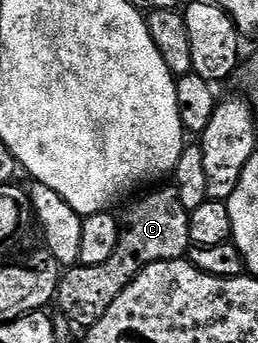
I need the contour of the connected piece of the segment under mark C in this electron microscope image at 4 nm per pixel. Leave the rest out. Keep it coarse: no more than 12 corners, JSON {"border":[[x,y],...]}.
{"border":[[155,188],[118,215],[105,264],[60,273],[54,301],[95,326],[149,264],[188,257],[190,213]]}

